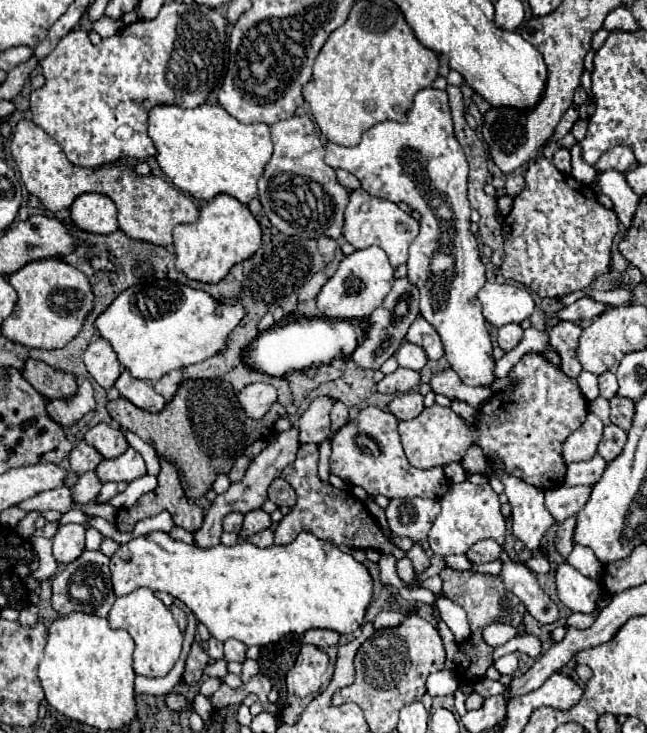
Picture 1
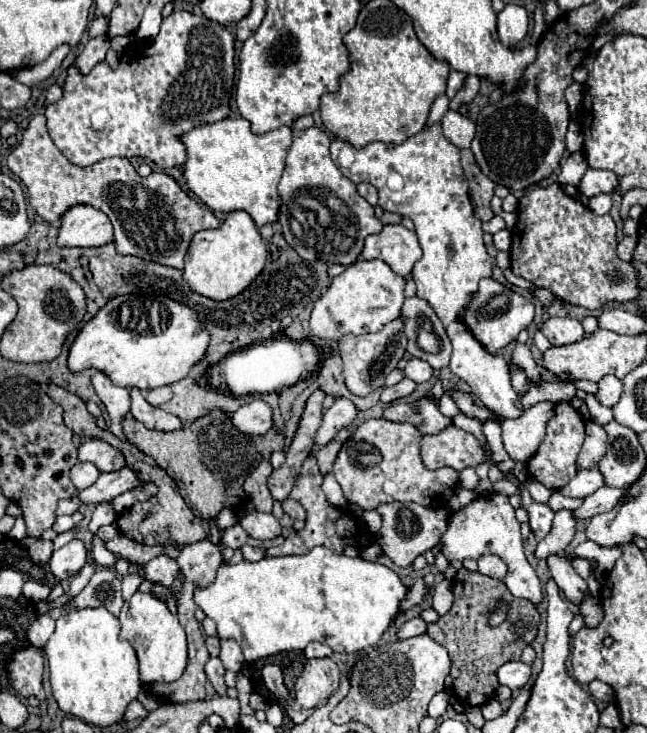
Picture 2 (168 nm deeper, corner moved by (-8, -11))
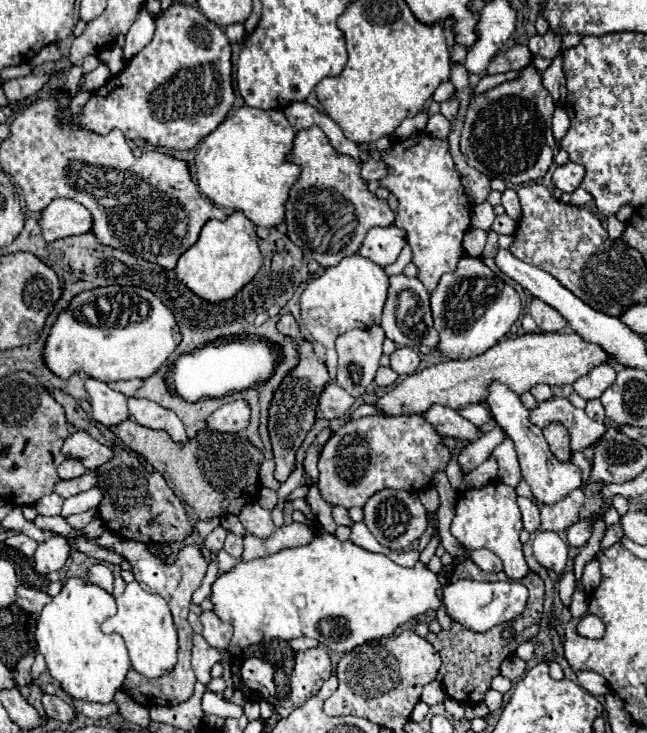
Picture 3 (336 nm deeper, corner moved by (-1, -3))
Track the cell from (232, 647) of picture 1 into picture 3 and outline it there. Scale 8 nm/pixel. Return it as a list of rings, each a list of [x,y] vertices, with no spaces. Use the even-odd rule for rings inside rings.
[[[214,611],[200,613],[202,623],[202,637],[216,649],[228,649],[232,639],[232,625],[222,621]]]

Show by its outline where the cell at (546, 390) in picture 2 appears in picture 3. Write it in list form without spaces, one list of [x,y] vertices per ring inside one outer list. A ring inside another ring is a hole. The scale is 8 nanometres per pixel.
[[[602,363],[598,367],[590,369],[572,387],[584,399],[598,399],[614,383],[614,379],[616,379],[616,371],[608,363]]]

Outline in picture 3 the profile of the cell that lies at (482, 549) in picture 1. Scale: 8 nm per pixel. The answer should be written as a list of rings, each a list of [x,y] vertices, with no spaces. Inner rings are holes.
[[[476,549],[470,551],[470,559],[484,571],[502,571],[502,561],[498,555],[494,555],[488,549]]]

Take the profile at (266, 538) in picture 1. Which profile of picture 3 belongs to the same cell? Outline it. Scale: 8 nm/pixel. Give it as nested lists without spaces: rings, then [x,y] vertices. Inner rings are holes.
[[[228,533],[228,537],[226,537],[226,541],[224,541],[224,551],[228,553],[228,555],[232,555],[232,557],[236,557],[236,559],[240,559],[240,555],[242,555],[242,537],[236,537],[236,535],[232,535],[232,533]]]

